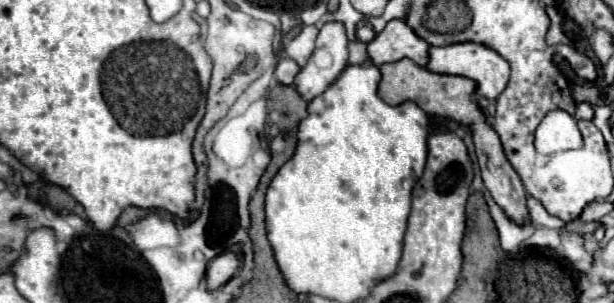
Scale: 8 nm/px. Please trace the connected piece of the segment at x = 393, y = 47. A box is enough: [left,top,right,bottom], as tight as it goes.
[367,18,431,66]

